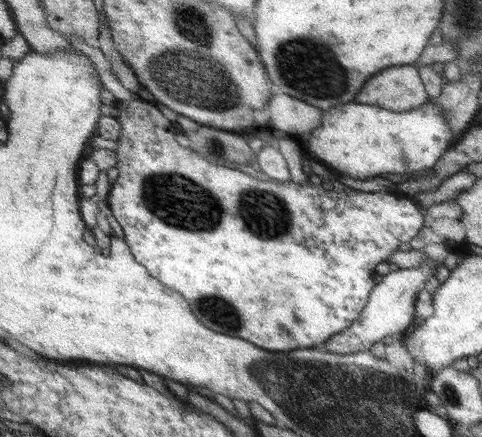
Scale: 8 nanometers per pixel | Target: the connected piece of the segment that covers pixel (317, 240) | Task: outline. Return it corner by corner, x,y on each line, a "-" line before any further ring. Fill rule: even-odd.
136,96
132,101
118,101
119,110
116,119
122,125
119,145
118,164
121,171
120,179
111,186
107,203
111,207
114,217
122,225
125,231
125,239
130,245
139,263
148,267
148,270
170,288
181,291
195,307
197,315
201,315
203,323
209,323
215,331
221,331
225,335
237,335
243,339
249,339
251,343
257,343
259,347
265,347
269,351
293,351
293,349
307,349
323,347
333,335
348,330
365,311
377,287
375,273
377,265
383,261
389,262
399,245
413,241
419,236
421,229
427,225
425,215
421,213
419,205
411,201
411,197
401,199
391,192
363,193
363,191
327,191
325,187
317,185
301,185
293,181
263,181
252,175
244,173
237,168
219,167
195,153
193,149
183,147
177,141
177,131
173,121
169,121
162,112
161,106
153,102
147,102

